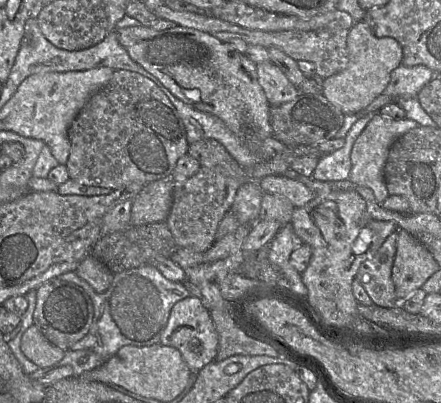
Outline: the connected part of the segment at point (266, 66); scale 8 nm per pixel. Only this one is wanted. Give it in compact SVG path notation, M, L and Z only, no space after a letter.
M270 61L256 64L257 77L270 106L281 106L299 94L286 75Z

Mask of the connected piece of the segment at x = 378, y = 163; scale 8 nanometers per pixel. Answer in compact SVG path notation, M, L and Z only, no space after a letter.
M376 113L362 133L356 139L351 150L351 171L349 180L372 190L375 199L382 204L389 196L384 179L384 167L392 144L403 134L420 126L411 119L395 120Z

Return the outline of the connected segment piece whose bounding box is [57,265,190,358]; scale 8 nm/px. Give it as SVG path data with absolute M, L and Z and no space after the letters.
M150 265L114 273L109 288L103 293L97 293L75 271L66 272L57 278L79 286L91 298L93 305L93 318L88 333L69 350L91 350L106 358L110 358L123 346L144 347L160 343L172 307L190 296L183 283L168 280Z

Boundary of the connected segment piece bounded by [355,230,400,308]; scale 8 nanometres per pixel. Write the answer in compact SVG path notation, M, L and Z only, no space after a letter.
M398 230L391 233L375 252L359 267L355 279L363 286L372 302L392 308L398 303L392 281L392 266L397 250Z

